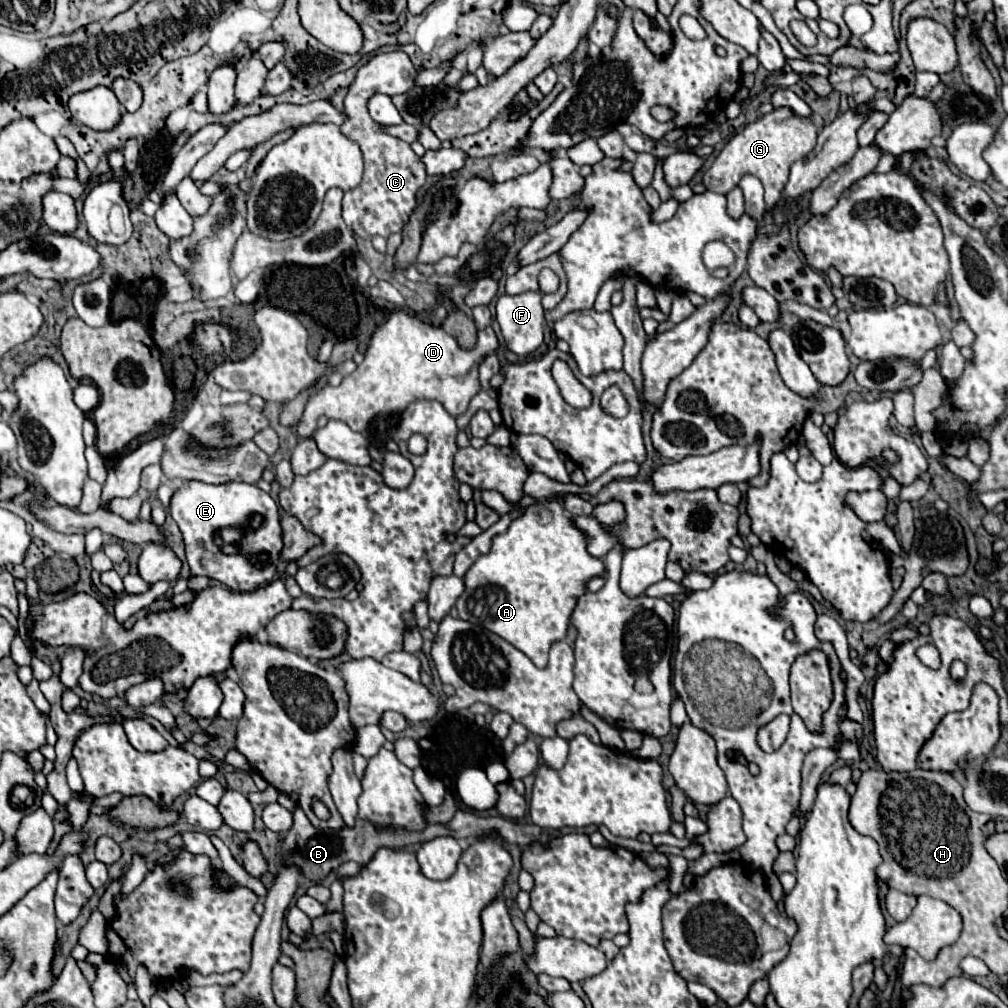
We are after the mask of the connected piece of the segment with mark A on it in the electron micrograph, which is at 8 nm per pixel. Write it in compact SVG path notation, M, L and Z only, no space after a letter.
M546 499L546 501L542 501L542 503L536 503L534 507L528 507L528 511L526 511L520 519L514 519L514 521L512 521L510 529L508 529L504 535L496 535L496 537L492 539L490 551L488 551L486 555L480 555L480 557L474 561L474 565L470 567L470 571L466 573L466 577L464 577L466 589L464 589L464 593L458 597L456 609L458 609L458 613L460 613L460 619L470 621L470 623L478 623L478 625L482 625L484 629L488 629L488 631L500 635L500 637L506 639L510 645L514 645L516 649L520 649L536 667L542 669L542 667L548 665L548 651L550 651L550 647L552 647L556 641L562 641L562 639L566 637L568 627L570 627L572 611L574 611L574 607L576 607L578 597L582 597L582 595L586 593L588 581L594 579L594 577L604 577L604 575L606 575L606 567L604 567L602 559L598 559L598 557L594 557L594 555L590 555L590 553L586 551L586 535L574 525L572 515L568 515L566 509L564 509L564 505L560 505L556 499Z

